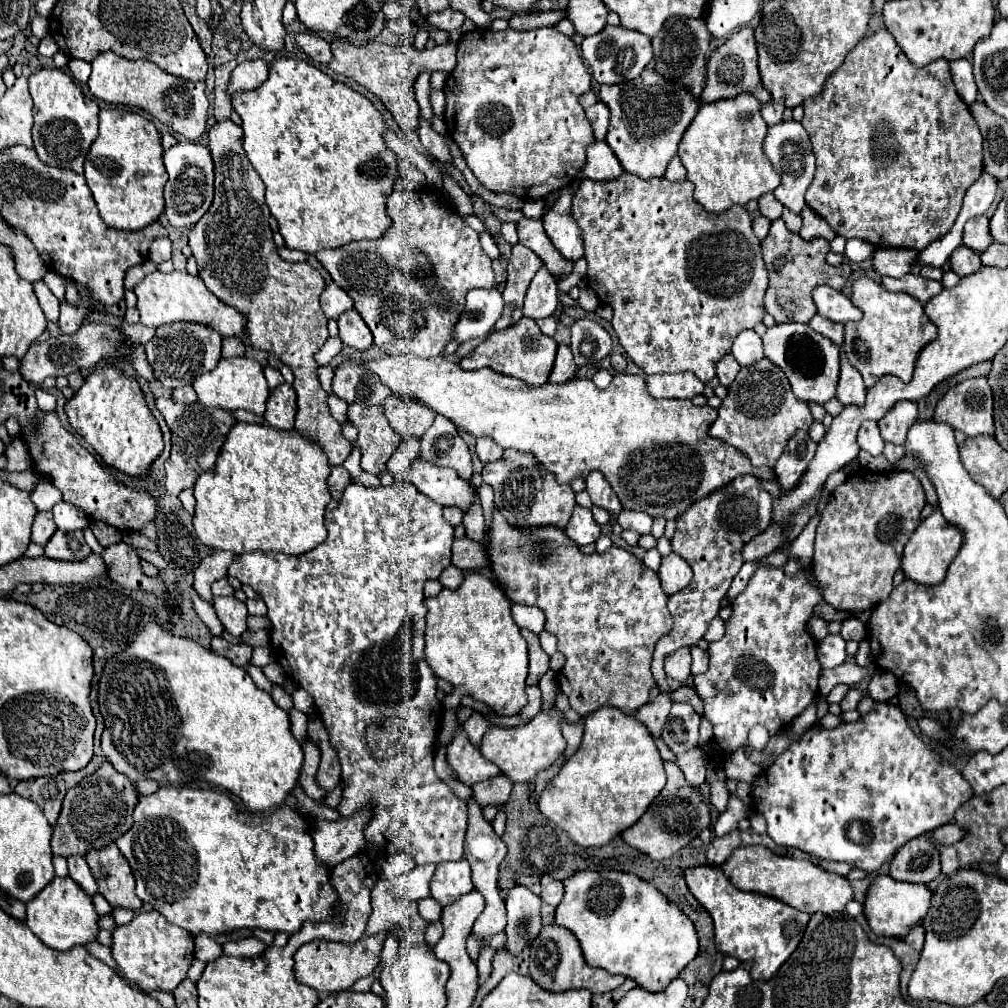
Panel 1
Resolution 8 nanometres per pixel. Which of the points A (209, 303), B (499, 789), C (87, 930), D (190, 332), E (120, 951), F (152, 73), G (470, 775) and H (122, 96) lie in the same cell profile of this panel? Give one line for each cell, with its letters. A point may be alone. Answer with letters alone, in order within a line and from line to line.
A
B
C
D
E
F H
G

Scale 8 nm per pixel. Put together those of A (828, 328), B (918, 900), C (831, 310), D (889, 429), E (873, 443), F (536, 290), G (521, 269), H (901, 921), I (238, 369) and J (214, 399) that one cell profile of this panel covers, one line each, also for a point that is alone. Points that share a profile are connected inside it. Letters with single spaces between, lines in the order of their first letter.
A
B H
C
D
E
F
G
I J

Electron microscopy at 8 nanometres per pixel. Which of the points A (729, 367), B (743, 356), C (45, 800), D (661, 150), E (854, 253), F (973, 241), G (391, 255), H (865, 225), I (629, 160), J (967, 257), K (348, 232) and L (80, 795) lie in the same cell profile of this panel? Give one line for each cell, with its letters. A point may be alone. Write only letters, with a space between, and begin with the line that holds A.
A
B
C
D I
E
F
G
H
J
K
L

